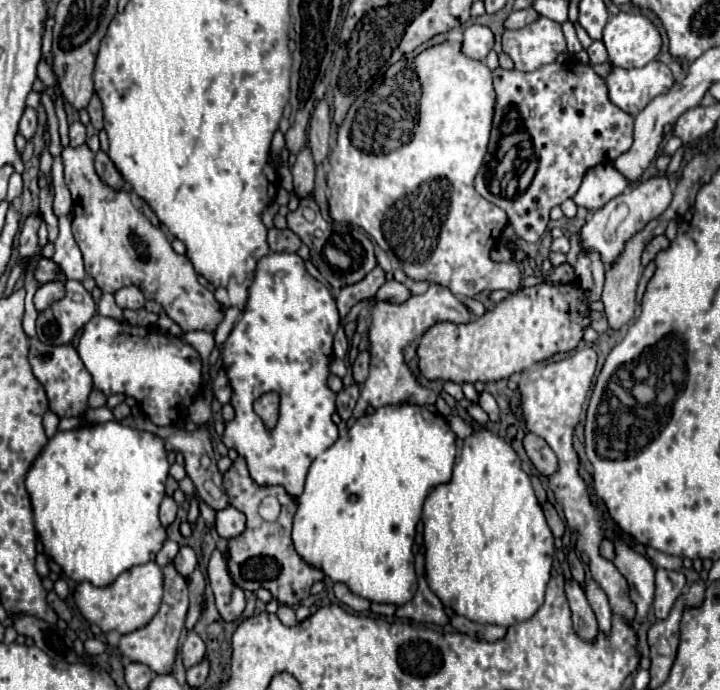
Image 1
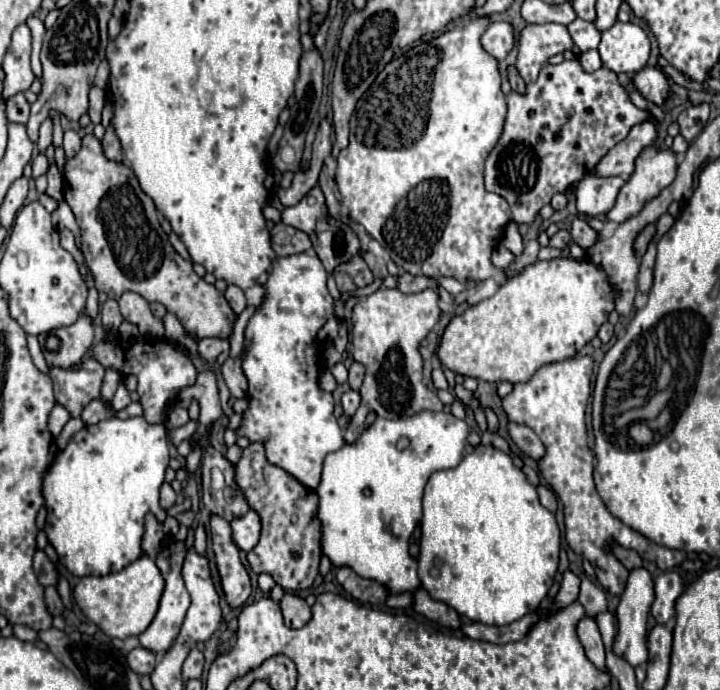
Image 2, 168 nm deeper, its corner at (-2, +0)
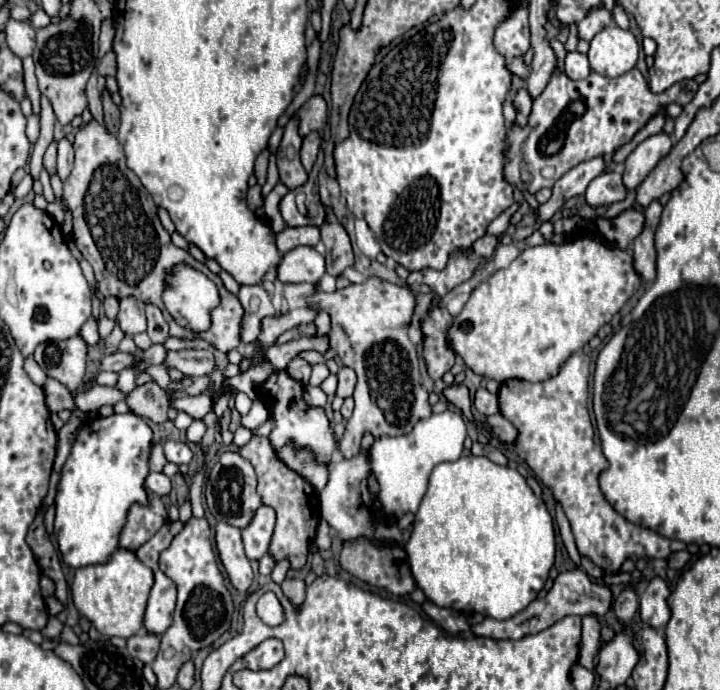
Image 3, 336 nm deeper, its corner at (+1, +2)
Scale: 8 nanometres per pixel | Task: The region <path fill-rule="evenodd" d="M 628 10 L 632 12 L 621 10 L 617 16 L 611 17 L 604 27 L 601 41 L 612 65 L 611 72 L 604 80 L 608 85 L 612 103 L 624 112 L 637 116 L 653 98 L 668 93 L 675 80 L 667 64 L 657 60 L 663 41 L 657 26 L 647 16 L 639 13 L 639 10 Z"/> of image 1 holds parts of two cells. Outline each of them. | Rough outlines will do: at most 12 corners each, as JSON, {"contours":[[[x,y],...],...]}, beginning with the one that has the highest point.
{"contours":[[[639,10],[609,19],[601,41],[612,67],[642,68],[663,40]],[[655,59],[642,68],[612,67],[610,100],[637,116],[668,93],[673,72]]]}

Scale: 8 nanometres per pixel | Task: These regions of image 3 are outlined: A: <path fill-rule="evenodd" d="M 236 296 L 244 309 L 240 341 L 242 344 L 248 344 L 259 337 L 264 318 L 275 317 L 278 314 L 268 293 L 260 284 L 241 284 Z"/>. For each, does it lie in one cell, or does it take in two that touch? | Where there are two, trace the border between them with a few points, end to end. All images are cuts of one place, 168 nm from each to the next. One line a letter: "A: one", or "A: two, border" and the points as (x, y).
A: one

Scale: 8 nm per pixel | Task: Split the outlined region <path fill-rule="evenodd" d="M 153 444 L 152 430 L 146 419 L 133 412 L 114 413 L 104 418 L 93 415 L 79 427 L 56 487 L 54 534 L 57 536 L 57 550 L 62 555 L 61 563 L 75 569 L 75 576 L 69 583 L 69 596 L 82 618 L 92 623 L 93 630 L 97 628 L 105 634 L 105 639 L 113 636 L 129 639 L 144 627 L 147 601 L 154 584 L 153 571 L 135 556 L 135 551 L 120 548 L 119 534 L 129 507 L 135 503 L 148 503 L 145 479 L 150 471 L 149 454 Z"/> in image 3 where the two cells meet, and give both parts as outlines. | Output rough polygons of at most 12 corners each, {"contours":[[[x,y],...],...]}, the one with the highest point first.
{"contours":[[[133,412],[81,424],[54,534],[71,569],[107,562],[148,503],[152,430]],[[135,551],[75,569],[82,618],[129,639],[143,630],[153,571]]]}

